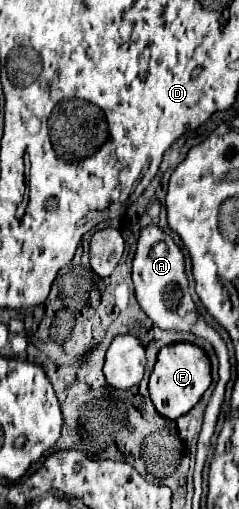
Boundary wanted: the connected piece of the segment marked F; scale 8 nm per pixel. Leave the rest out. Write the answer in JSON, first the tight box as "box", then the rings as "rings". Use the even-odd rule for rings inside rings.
{"box":[149,343,211,419],"rings":[[[193,343],[165,345],[159,351],[157,363],[149,377],[151,401],[153,401],[155,409],[167,419],[177,419],[177,417],[189,413],[199,403],[199,399],[203,397],[203,393],[207,391],[209,385],[211,385],[209,357],[205,355],[205,351],[201,347],[197,347]]]}

